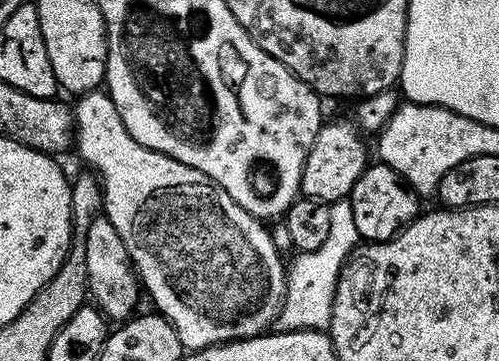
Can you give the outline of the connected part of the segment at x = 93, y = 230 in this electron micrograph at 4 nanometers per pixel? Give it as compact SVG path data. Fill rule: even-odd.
M99 217L88 225L88 237L84 241L84 253L88 261L88 292L93 306L97 307L107 320L125 321L135 314L134 306L140 295L140 280L134 264L130 262L130 254L120 241L120 233L116 233L116 225L105 217ZM118 319L118 320L114 320Z

